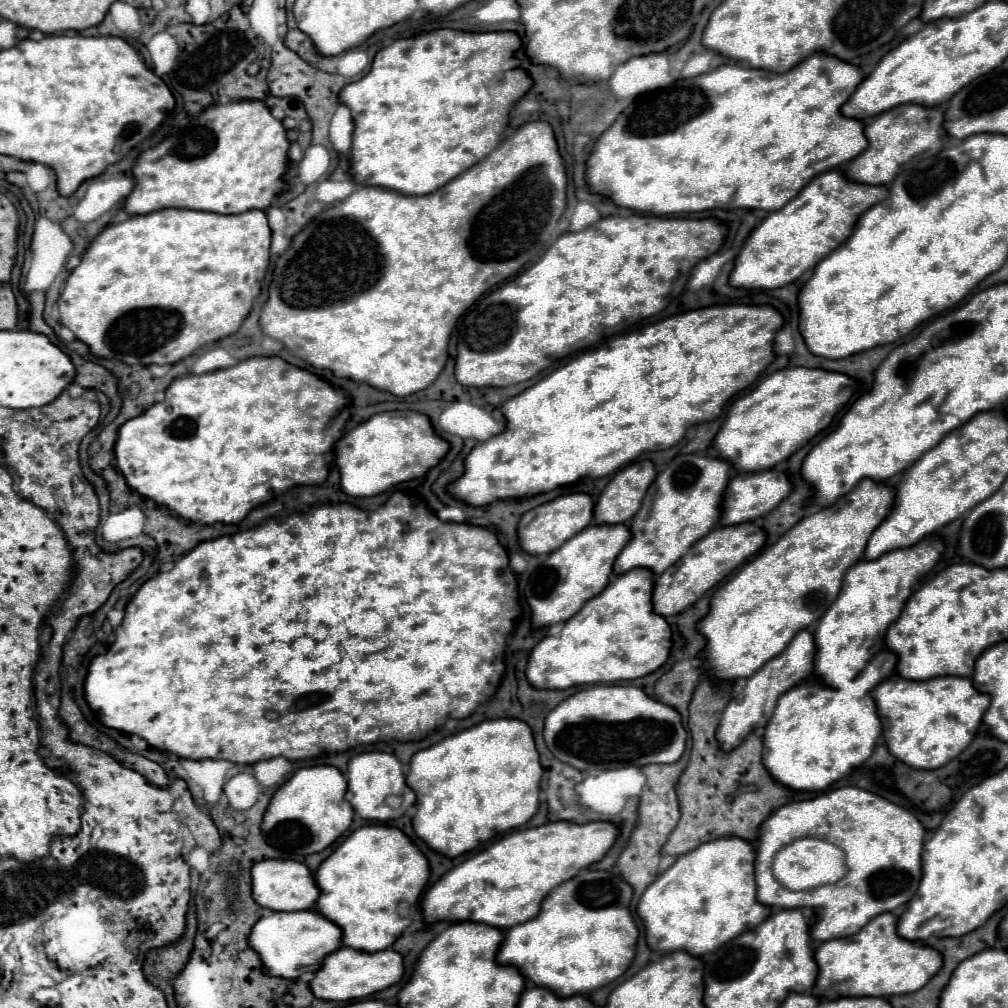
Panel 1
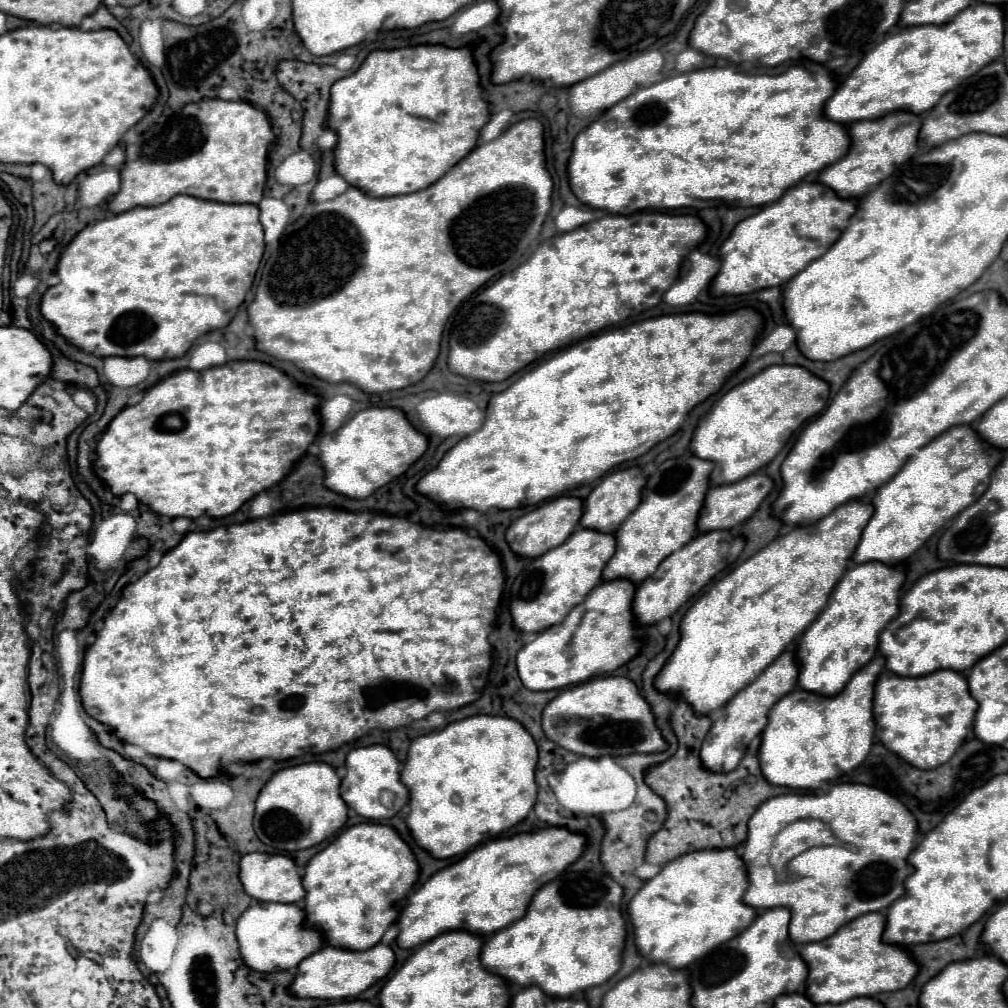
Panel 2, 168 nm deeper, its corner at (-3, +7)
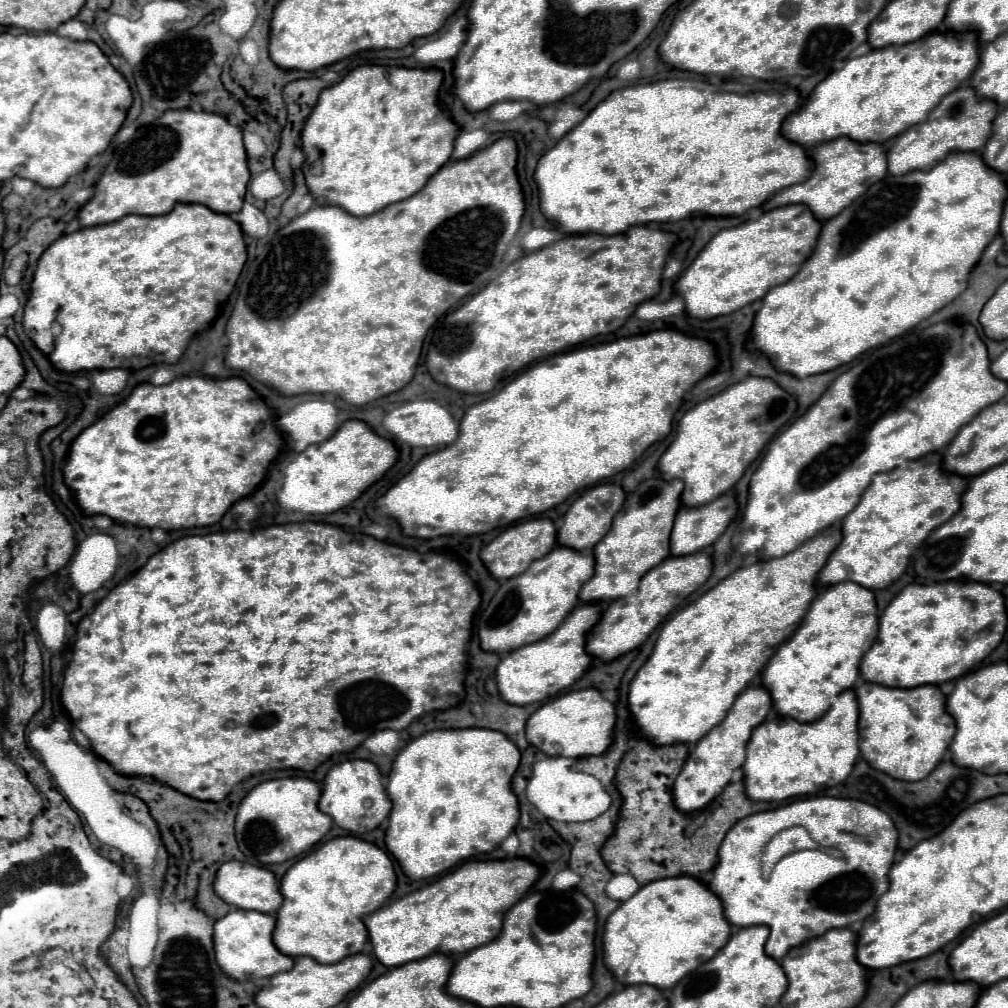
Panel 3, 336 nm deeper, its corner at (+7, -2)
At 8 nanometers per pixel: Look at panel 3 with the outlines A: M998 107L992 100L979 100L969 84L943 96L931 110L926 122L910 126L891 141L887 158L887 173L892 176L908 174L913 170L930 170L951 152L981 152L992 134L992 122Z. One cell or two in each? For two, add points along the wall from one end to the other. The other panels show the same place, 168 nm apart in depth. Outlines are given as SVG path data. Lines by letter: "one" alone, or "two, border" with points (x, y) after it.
A: one

